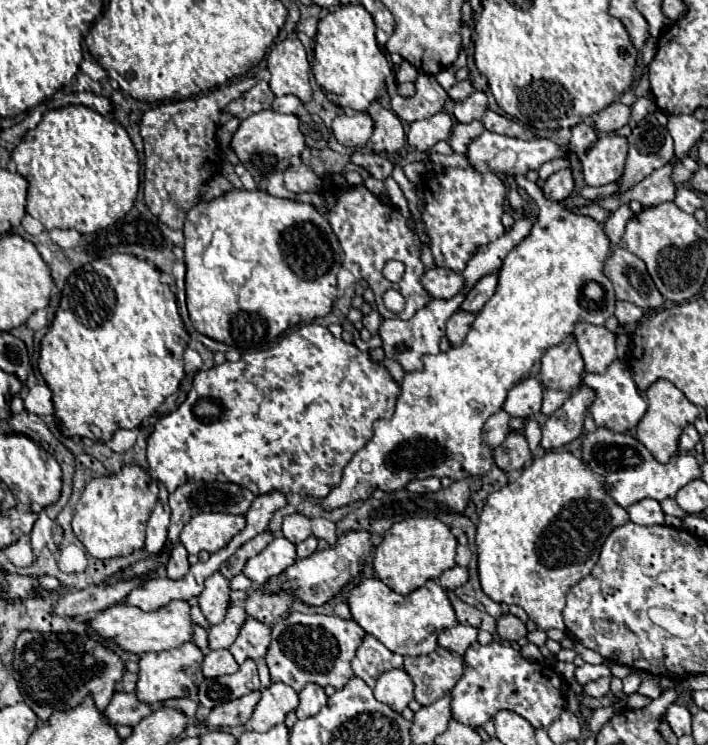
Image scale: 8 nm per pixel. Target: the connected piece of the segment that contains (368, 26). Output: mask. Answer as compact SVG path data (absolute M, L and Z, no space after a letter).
M363 5L339 7L319 21L313 75L335 105L355 111L367 111L379 91L385 89L385 79L391 75L391 67L385 53L377 45L373 17L367 9L363 9Z

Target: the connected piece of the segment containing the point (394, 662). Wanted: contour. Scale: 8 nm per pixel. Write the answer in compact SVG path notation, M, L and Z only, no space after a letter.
M365 635L363 643L357 649L355 659L351 661L353 671L357 677L361 677L371 689L375 687L375 681L381 673L395 669L395 667L403 667L403 655L399 653L391 653L381 641L377 641L371 635Z

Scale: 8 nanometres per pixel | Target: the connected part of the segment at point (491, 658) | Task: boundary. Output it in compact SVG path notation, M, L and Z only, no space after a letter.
M491 641L489 645L473 643L465 653L465 671L451 689L453 717L469 727L481 727L497 711L509 709L527 719L535 729L547 729L565 709L563 679L545 663L527 661L509 643Z

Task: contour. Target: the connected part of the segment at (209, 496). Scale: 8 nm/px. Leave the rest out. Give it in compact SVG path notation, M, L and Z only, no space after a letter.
M189 481L185 485L181 485L175 493L169 495L169 507L171 507L171 525L169 525L169 535L165 541L165 547L161 553L171 551L177 543L179 543L179 533L185 527L185 523L201 513L201 511L221 511L221 513L233 513L233 515L245 515L247 509L251 507L255 495L245 489L239 487L235 483L205 483L205 481Z

